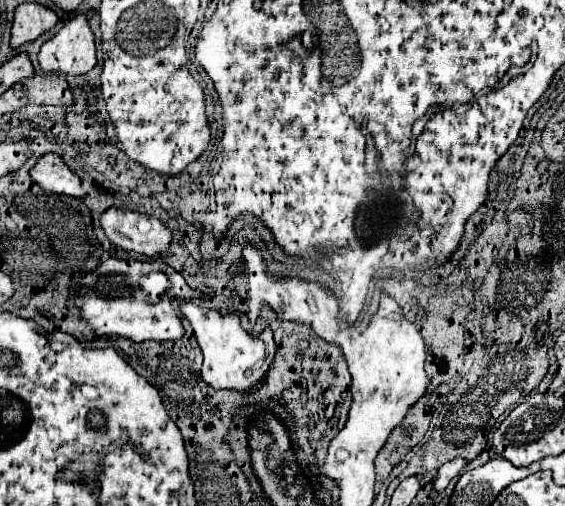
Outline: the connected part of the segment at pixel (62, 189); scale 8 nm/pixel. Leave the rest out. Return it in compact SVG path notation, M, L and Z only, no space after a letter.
M48 153L42 159L38 159L30 175L44 191L58 193L58 195L70 195L76 199L86 197L80 177L74 171L70 171L68 165L54 153Z

